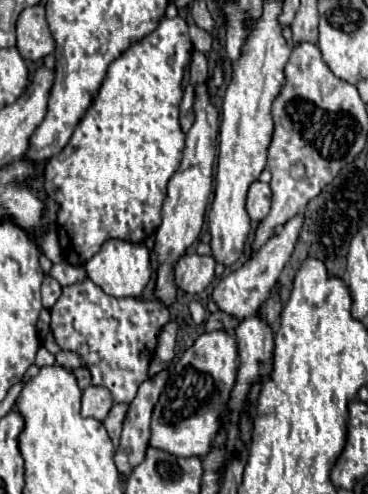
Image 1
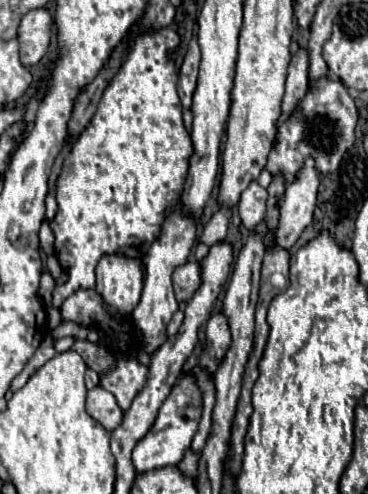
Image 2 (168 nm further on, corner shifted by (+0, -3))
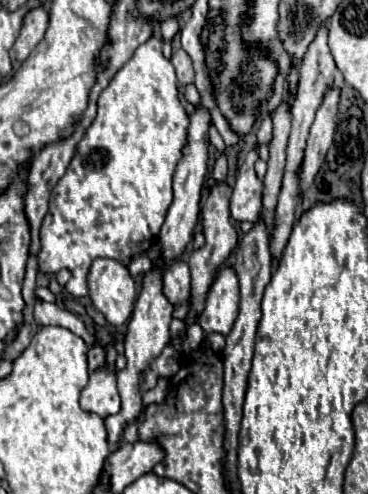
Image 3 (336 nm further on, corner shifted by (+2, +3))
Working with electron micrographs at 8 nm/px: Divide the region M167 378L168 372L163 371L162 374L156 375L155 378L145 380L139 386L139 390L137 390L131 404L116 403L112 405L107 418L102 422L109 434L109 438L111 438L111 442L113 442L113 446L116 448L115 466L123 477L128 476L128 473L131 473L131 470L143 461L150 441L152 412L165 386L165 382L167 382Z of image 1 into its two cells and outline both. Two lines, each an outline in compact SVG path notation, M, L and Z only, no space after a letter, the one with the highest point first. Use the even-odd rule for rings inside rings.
M168 372L145 380L126 413L119 448L116 448L115 466L123 477L128 476L143 461L150 441L152 412L167 382Z
M116 403L111 406L111 410L109 410L107 418L105 418L102 422L115 448L119 448L121 432L123 430L123 422L128 410L129 404Z

